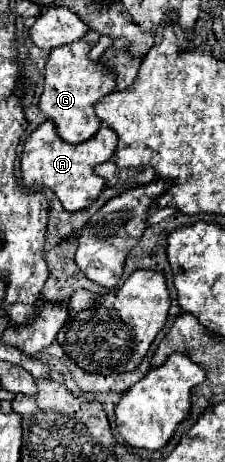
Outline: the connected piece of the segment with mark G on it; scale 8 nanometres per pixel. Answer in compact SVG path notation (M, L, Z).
M74 42L60 48L54 48L46 62L44 76L44 92L40 96L40 110L44 116L54 120L58 136L70 144L82 144L90 140L98 128L102 126L100 118L94 112L94 104L98 98L114 92L114 70L106 70L100 60L90 60L88 54L94 44Z

